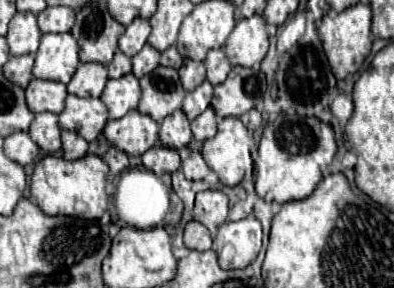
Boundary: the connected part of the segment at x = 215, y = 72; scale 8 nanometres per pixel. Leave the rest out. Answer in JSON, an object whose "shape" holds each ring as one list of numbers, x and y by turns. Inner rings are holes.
{"shape":[[219,48,219,50,209,50,209,54,207,54,207,58,203,60,203,64,205,64,205,68,207,68,207,80,209,80,213,86,221,84,221,82,227,78,229,70,231,70,231,64,229,64,227,54,225,54,223,48]]}

